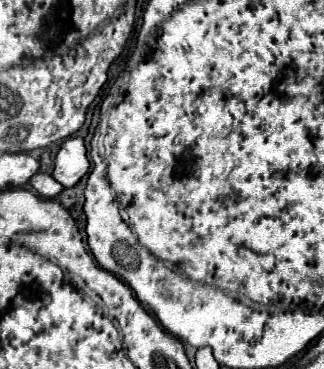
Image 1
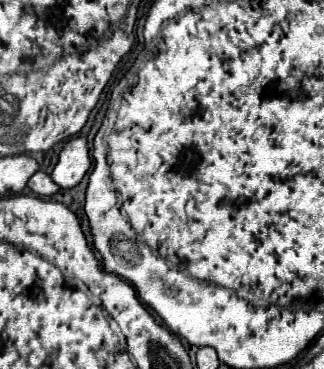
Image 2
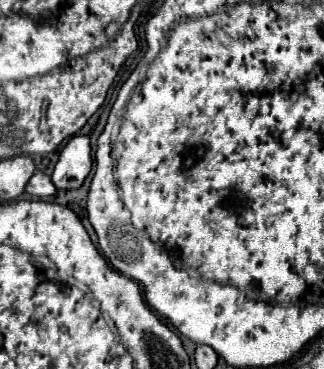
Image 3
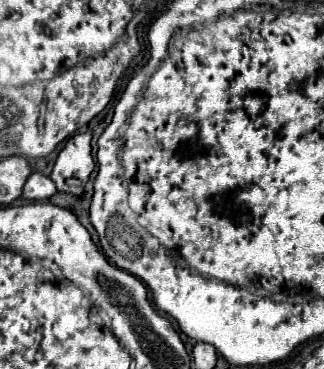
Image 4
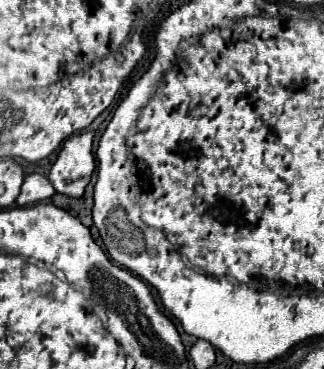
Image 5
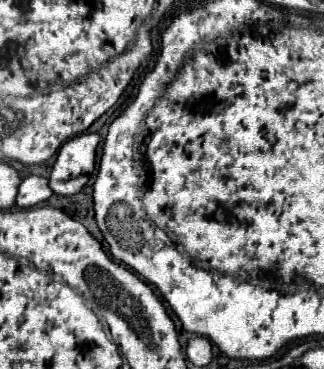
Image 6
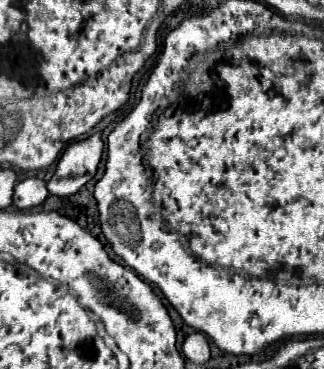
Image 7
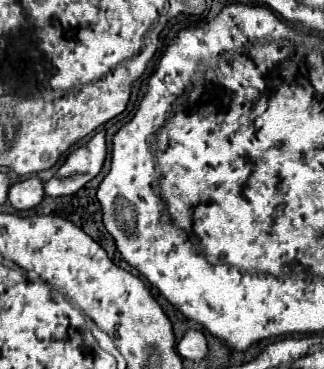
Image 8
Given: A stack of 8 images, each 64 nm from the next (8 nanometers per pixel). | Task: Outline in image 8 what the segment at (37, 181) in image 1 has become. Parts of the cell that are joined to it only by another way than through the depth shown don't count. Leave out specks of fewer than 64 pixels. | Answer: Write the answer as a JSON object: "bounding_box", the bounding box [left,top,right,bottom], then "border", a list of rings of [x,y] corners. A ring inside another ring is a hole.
{"bounding_box":[8,178,44,210],"border":[[[38,178],[16,182],[8,190],[8,202],[14,210],[32,210],[44,198],[44,184]]]}

